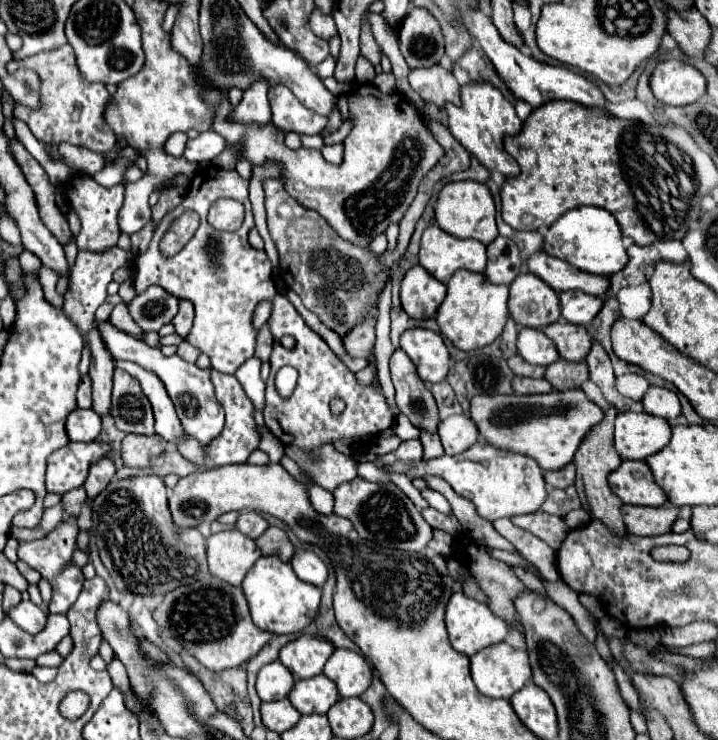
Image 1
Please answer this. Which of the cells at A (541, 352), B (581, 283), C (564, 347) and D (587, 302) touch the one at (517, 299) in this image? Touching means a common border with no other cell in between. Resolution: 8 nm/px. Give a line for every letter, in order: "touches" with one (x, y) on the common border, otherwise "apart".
A: touches (531, 327)
B: touches (542, 280)
C: touches (551, 323)
D: touches (560, 306)

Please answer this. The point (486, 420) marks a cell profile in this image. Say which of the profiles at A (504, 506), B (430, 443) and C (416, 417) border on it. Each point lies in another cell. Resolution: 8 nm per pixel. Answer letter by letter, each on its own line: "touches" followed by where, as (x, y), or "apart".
A: touches (514, 451)
B: apart
C: apart

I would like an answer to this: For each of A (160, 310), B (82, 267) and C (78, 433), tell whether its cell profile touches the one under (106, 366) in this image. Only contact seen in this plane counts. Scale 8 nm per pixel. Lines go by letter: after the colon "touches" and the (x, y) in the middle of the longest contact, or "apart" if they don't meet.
A: apart
B: touches (90, 328)
C: touches (96, 412)

